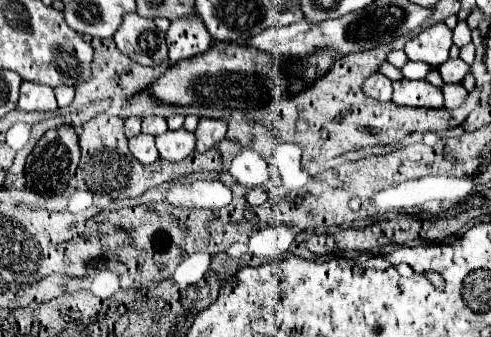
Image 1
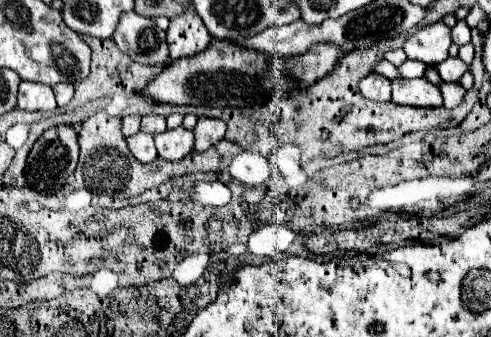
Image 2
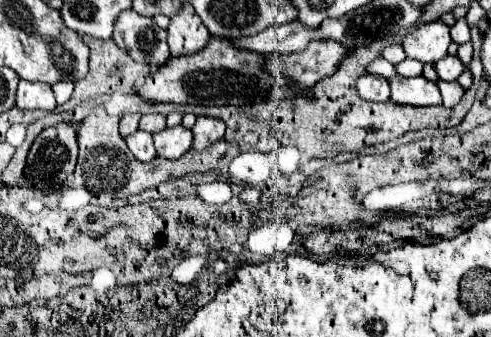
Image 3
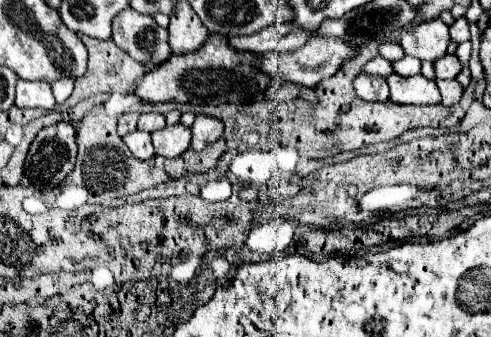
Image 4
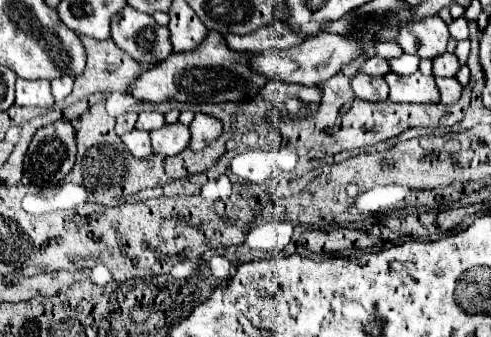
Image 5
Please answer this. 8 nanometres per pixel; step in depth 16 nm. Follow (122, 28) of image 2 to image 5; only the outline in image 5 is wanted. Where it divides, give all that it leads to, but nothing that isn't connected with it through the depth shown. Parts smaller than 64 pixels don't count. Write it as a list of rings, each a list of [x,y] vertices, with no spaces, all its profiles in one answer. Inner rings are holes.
[[[124,8],[118,20],[112,20],[112,40],[140,64],[158,64],[172,50],[168,44],[168,28],[156,24],[148,14]]]

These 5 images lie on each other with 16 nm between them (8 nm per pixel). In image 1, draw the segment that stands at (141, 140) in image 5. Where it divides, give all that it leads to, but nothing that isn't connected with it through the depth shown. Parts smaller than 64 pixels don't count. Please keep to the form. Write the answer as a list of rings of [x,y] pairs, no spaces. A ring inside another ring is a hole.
[[[140,134],[140,136],[130,138],[130,152],[142,164],[154,164],[160,158],[160,154],[156,152],[154,138],[148,136],[148,134]]]

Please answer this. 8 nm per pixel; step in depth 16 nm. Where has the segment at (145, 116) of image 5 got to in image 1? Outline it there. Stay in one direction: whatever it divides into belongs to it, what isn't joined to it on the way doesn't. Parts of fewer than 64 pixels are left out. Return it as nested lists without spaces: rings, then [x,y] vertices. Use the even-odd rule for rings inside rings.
[[[150,116],[150,118],[142,120],[142,132],[144,134],[152,134],[152,136],[160,136],[160,134],[168,132],[168,124],[166,124],[164,118]]]

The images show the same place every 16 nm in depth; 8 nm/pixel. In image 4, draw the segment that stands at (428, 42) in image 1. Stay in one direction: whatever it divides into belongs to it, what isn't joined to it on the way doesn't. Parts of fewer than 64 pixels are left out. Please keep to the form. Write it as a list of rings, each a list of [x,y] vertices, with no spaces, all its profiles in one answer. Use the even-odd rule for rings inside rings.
[[[440,18],[414,24],[410,30],[412,32],[406,30],[400,38],[400,46],[408,56],[414,56],[418,60],[428,60],[428,62],[436,62],[440,56],[444,56],[450,44],[450,32]]]

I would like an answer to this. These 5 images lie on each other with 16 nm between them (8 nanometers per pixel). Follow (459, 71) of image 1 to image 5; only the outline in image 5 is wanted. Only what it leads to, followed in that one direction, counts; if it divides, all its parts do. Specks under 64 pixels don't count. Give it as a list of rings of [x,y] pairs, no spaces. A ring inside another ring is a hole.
[[[446,52],[444,56],[438,56],[432,64],[434,64],[434,76],[436,78],[454,78],[460,70],[458,58],[450,52]]]

